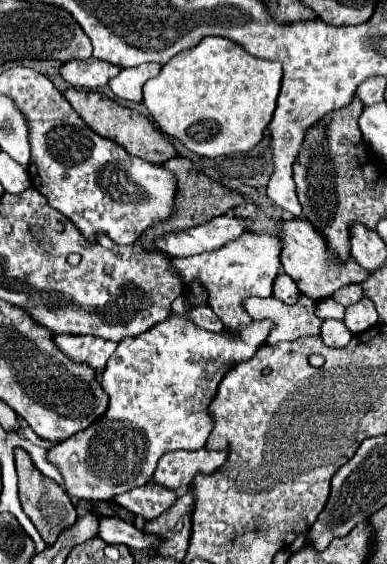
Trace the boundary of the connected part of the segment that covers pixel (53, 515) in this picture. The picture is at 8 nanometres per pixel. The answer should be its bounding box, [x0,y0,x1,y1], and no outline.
[16,450,78,546]

